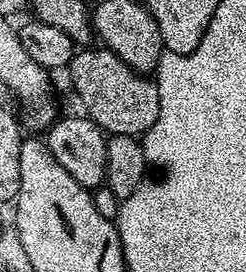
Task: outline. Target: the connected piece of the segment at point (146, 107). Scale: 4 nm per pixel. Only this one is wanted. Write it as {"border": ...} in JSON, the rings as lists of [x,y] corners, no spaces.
{"border":[[[104,47],[76,50],[67,70],[69,81],[81,100],[84,116],[109,135],[140,138],[159,119],[159,91],[152,76],[136,73],[119,55]]]}

